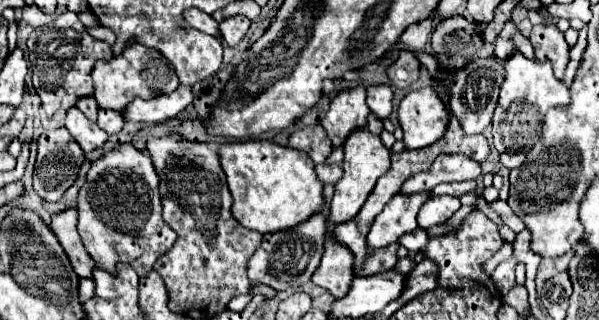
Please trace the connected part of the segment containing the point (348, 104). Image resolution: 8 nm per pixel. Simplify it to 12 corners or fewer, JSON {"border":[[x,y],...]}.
{"border":[[363,86],[331,100],[325,128],[339,148],[351,130],[365,126],[371,110]]}

